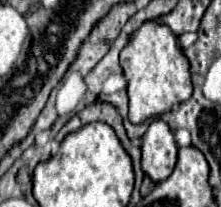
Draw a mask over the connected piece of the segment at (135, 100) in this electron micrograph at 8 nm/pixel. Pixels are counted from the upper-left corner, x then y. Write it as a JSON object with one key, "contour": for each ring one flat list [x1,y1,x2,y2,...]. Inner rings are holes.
{"contour":[[153,20,143,22,121,50,121,66,127,78,129,120,133,124,145,122,151,116,157,118,169,112,173,106,189,100,193,94,191,62,181,50,177,36,165,24]]}

